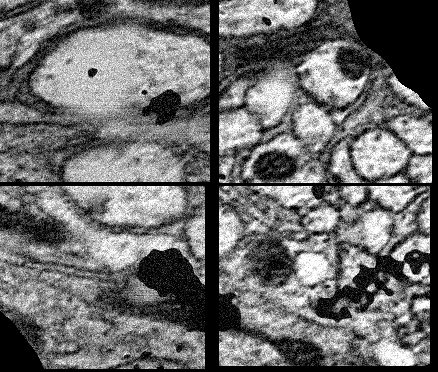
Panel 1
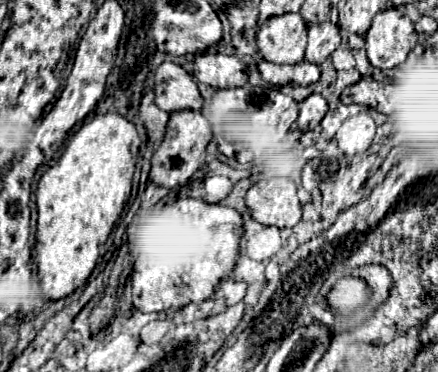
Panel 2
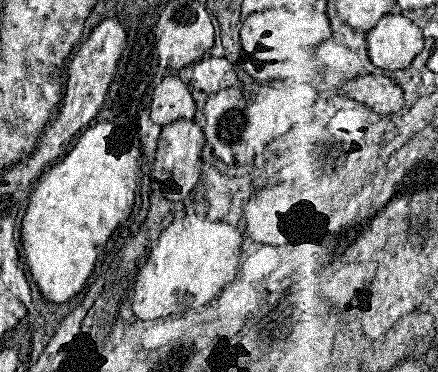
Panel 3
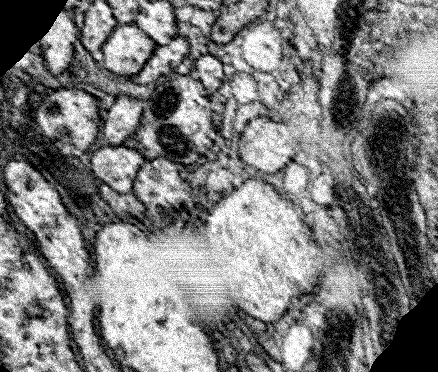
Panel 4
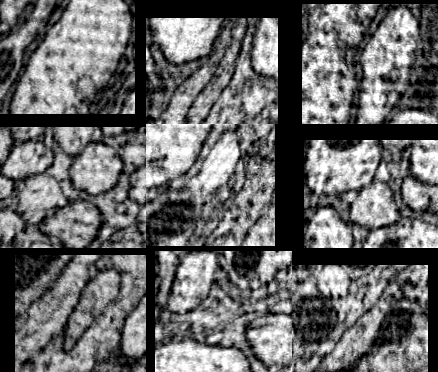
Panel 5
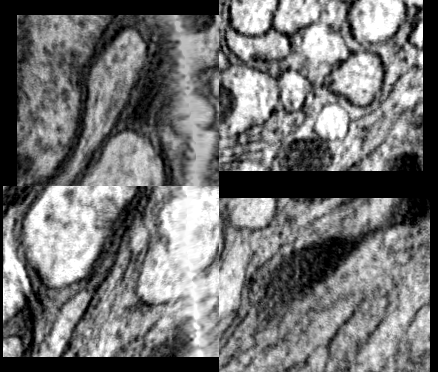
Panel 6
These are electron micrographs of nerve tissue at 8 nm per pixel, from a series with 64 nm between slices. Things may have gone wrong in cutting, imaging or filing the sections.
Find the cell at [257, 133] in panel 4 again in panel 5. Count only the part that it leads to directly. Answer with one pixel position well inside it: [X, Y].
[279, 340]

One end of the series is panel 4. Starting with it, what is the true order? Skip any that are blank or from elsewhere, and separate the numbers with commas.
4, 2, 3, 1, 6, 5

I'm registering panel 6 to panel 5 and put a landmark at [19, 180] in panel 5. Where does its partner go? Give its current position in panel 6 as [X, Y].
[293, 33]

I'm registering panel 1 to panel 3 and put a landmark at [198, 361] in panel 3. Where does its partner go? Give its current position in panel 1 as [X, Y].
[46, 252]

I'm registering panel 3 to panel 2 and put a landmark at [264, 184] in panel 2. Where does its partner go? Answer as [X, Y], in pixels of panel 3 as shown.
[264, 193]

